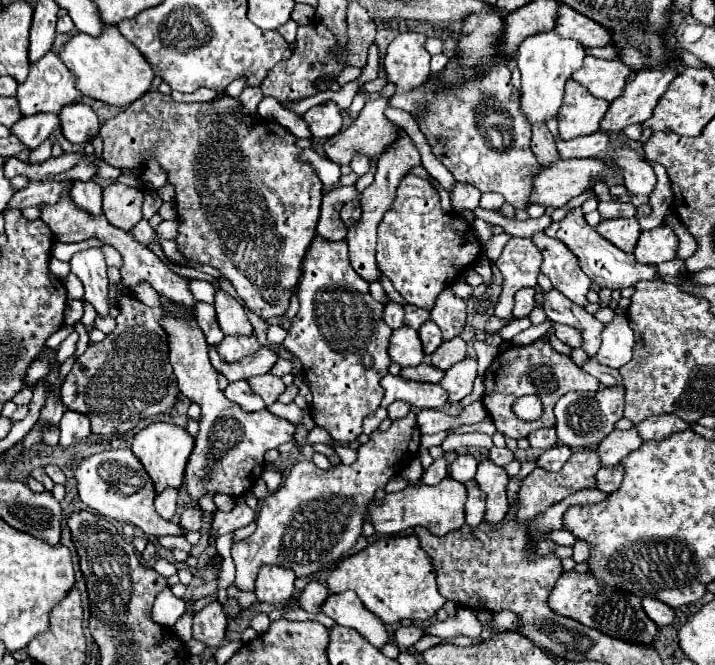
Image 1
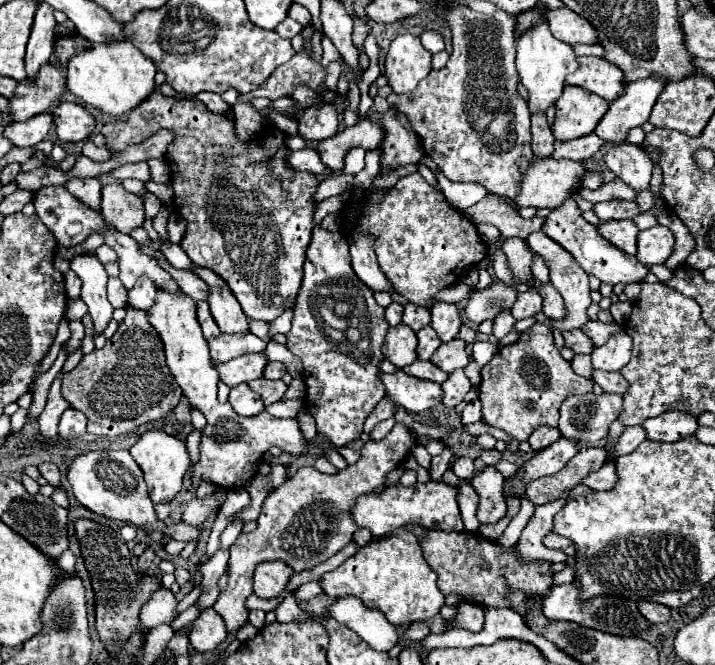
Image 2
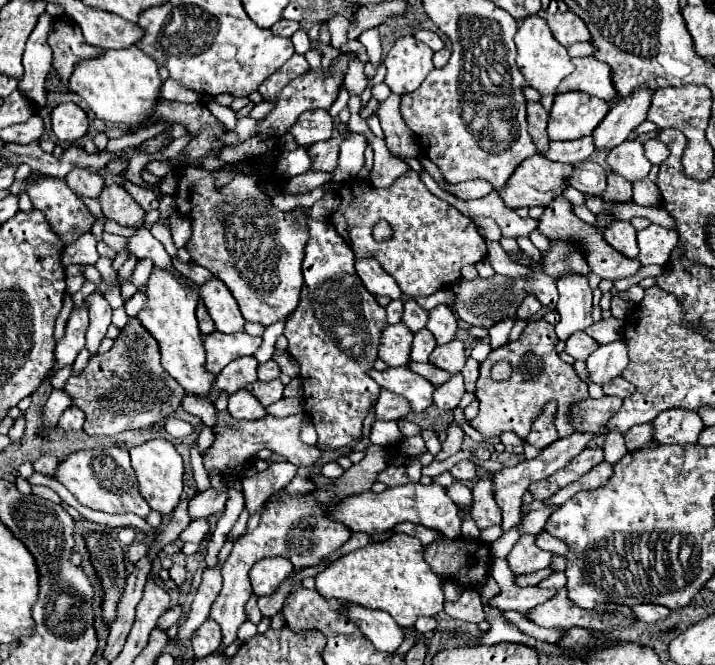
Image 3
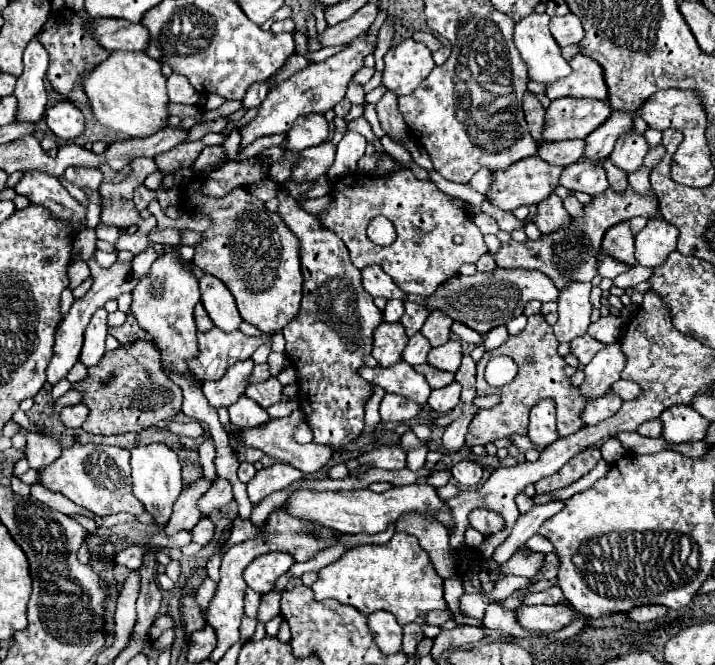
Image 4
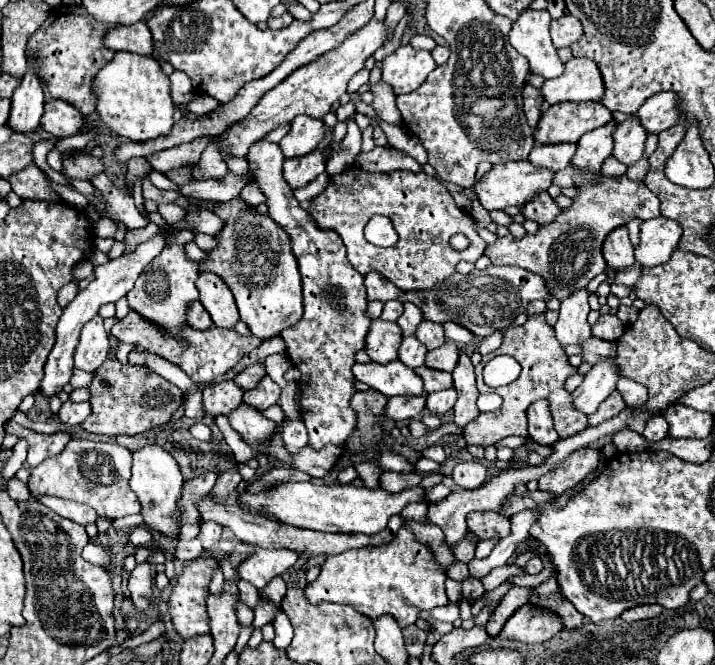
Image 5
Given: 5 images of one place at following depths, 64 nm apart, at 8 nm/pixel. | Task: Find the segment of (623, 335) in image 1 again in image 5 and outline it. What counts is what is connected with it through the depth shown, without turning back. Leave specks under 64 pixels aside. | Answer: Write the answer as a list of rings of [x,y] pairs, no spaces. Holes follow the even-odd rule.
[[[602,358],[598,360],[592,370],[586,372],[584,382],[572,392],[574,396],[574,406],[584,412],[584,414],[592,414],[598,404],[614,392],[616,382],[618,382],[618,372],[616,372],[616,362],[612,358]]]

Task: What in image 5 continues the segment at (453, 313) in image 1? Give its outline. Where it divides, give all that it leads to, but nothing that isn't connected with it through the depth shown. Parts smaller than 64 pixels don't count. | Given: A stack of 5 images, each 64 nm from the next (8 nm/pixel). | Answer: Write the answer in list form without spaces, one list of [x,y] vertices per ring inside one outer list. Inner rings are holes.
[[[424,320],[418,330],[416,330],[416,338],[428,348],[440,348],[444,342],[446,342],[446,336],[444,336],[444,324],[438,324],[438,322],[430,322],[430,320]]]

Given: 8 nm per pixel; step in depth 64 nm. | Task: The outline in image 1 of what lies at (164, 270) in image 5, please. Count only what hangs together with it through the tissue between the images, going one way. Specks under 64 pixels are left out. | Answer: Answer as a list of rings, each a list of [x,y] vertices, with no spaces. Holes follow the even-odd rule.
[[[166,308],[170,316],[164,318],[162,326],[164,330],[168,330],[170,336],[170,364],[176,372],[180,392],[202,408],[200,430],[196,436],[194,450],[186,464],[184,486],[194,502],[198,502],[198,498],[208,492],[212,492],[214,496],[228,494],[232,498],[240,498],[254,486],[258,478],[261,478],[264,470],[264,452],[292,440],[294,424],[274,416],[266,408],[260,412],[244,412],[236,402],[230,402],[224,396],[224,392],[218,388],[218,372],[210,364],[208,344],[204,334],[196,326],[192,308],[182,308],[188,310],[190,320],[184,320],[180,312]]]

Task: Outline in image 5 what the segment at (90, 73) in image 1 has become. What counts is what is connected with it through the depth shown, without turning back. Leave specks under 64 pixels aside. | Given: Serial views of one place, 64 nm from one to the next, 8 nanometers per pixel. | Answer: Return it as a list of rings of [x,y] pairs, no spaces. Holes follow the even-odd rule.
[[[116,52],[114,58],[96,74],[92,82],[92,94],[96,98],[96,114],[100,116],[102,124],[134,142],[144,142],[168,134],[174,124],[170,82],[158,60],[152,56]]]

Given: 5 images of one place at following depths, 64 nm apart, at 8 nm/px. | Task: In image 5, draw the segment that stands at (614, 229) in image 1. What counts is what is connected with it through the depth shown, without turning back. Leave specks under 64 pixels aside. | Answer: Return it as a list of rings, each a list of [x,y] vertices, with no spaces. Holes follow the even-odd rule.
[[[618,226],[616,230],[612,230],[602,246],[602,254],[608,262],[608,266],[612,266],[614,270],[624,270],[624,268],[632,268],[634,266],[634,246],[628,238],[628,228],[626,226]]]

